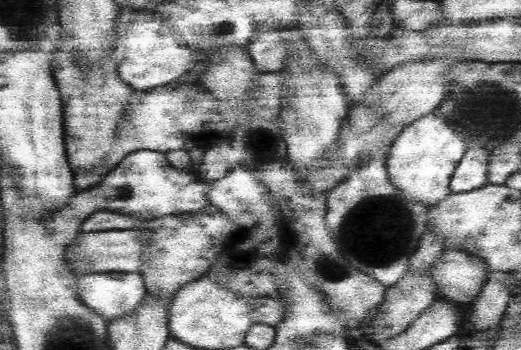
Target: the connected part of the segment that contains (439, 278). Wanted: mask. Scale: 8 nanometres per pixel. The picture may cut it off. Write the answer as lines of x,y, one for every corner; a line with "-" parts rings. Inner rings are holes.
446,249
433,264
430,276
434,291
439,299
452,302
459,307
458,303
462,303
467,307
476,299
482,291
482,286
490,279
490,272
482,258
474,257
474,255
464,252
464,250

